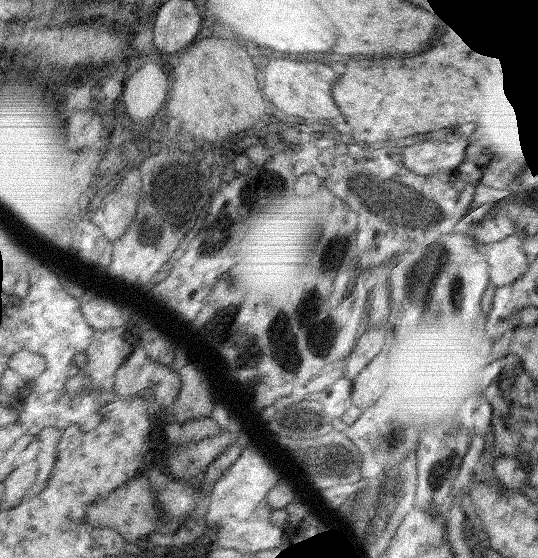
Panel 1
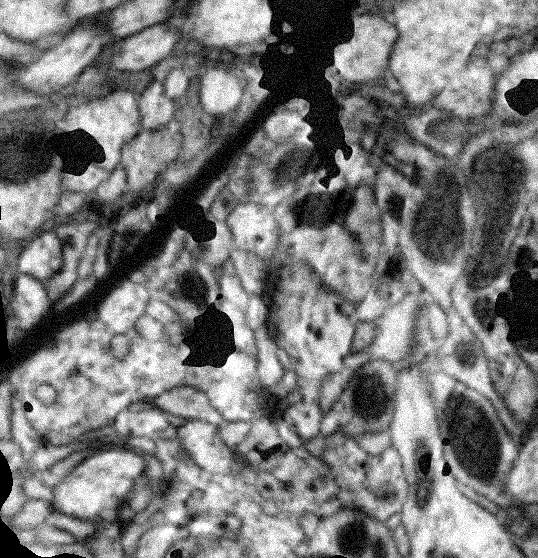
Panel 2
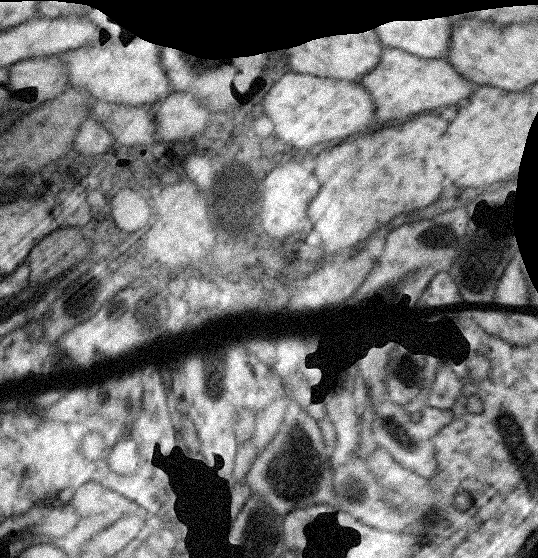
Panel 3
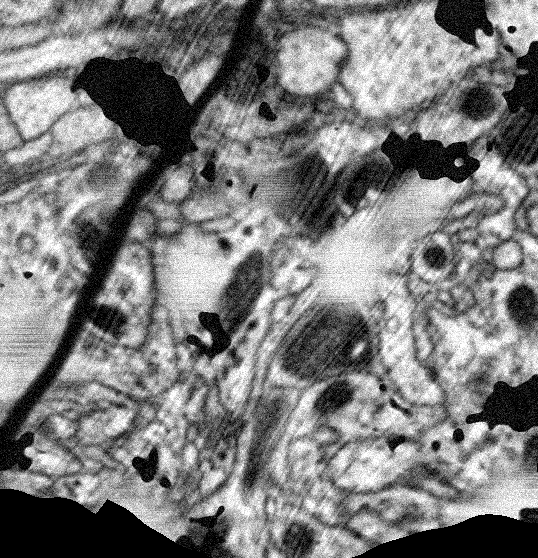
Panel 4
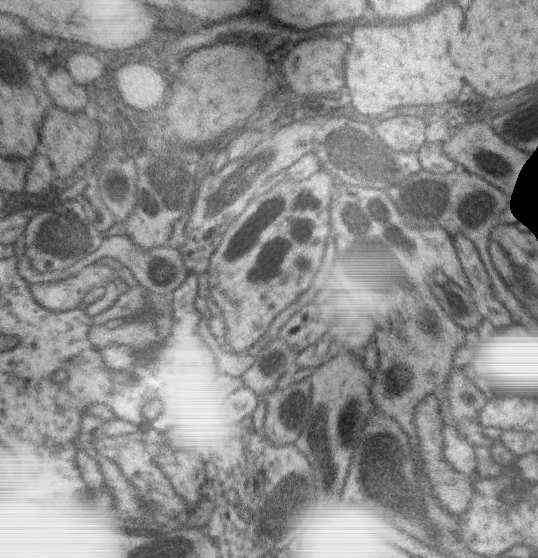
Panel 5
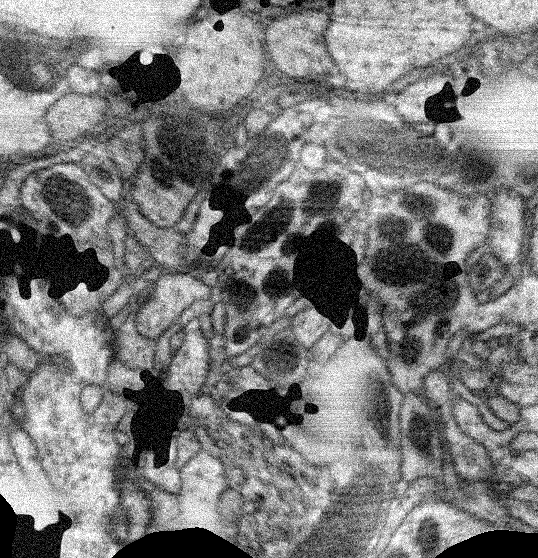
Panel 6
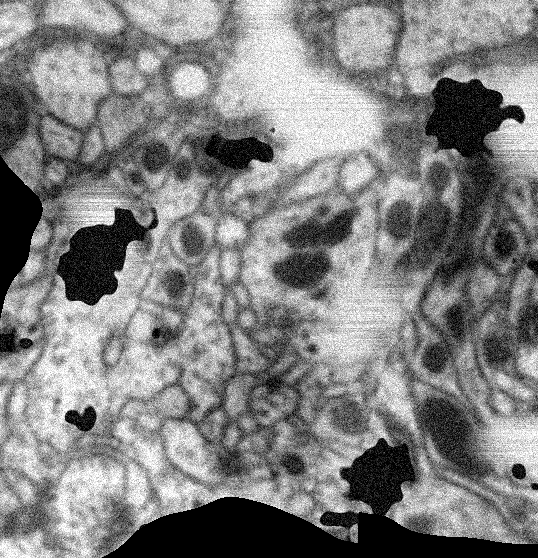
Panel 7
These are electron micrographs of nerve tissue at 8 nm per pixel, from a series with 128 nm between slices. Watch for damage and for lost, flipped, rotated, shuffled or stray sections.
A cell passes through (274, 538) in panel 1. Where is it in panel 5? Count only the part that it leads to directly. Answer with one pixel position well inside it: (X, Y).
(186, 469)

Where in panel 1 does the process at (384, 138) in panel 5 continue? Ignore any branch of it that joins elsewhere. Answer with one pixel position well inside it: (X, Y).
(436, 157)

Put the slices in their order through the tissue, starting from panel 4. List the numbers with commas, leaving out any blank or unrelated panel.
4, 3, 2, 7, 5, 6, 1

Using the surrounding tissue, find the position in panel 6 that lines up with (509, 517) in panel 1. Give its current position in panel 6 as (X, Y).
(507, 441)

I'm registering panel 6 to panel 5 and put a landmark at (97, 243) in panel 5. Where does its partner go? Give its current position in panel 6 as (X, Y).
(99, 210)

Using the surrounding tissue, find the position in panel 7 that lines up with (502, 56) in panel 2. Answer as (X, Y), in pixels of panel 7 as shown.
(498, 66)

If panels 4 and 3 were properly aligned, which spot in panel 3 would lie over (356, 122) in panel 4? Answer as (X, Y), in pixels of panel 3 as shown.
(329, 267)

